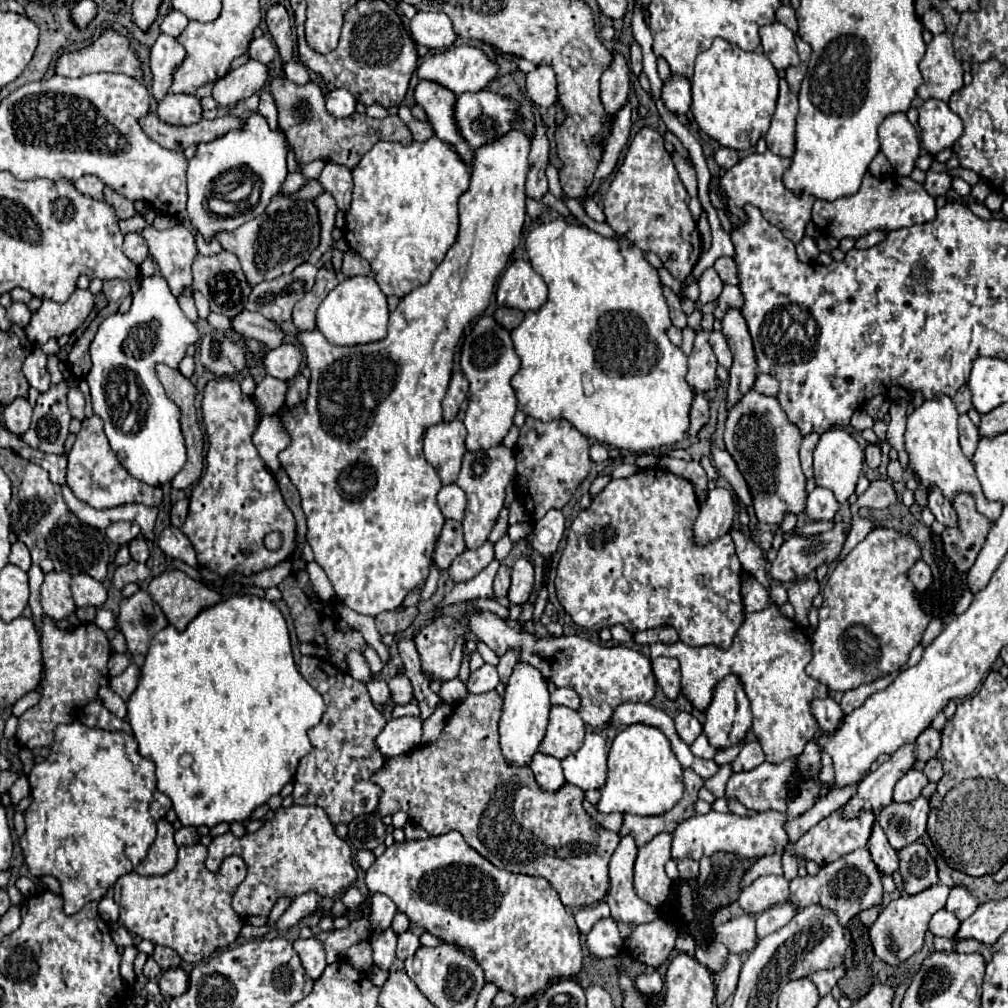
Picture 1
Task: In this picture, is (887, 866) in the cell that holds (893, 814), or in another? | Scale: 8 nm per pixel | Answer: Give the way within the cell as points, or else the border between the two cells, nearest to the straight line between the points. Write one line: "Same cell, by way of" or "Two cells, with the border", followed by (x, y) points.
Two cells, with the border (876, 823), (878, 823), (878, 827), (882, 828), (882, 831), (885, 833), (886, 839), (889, 841), (889, 844), (897, 851)

